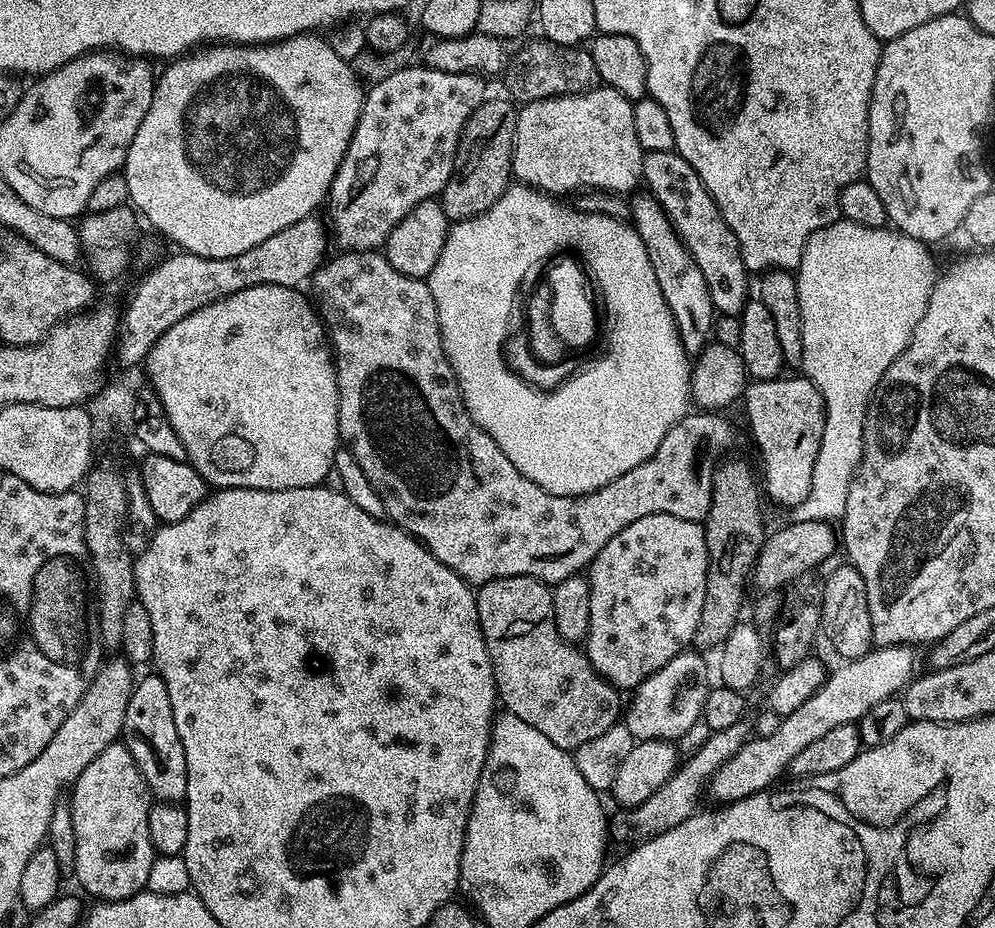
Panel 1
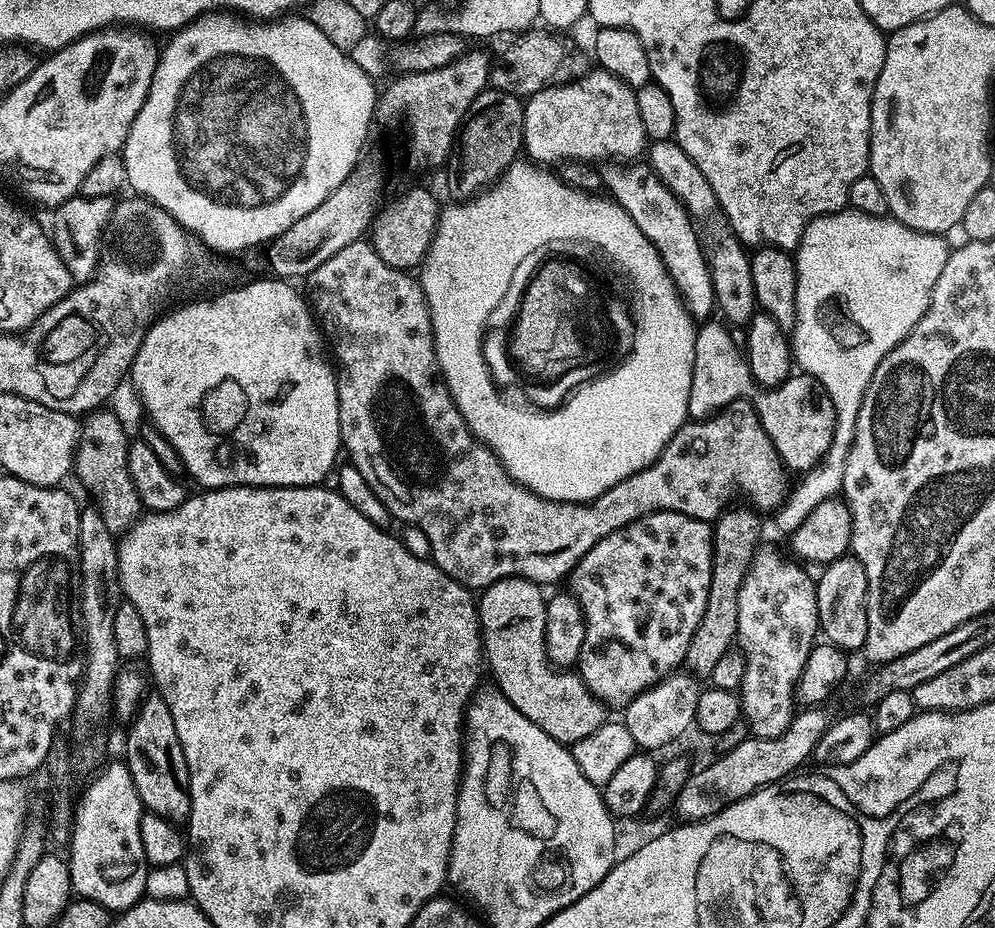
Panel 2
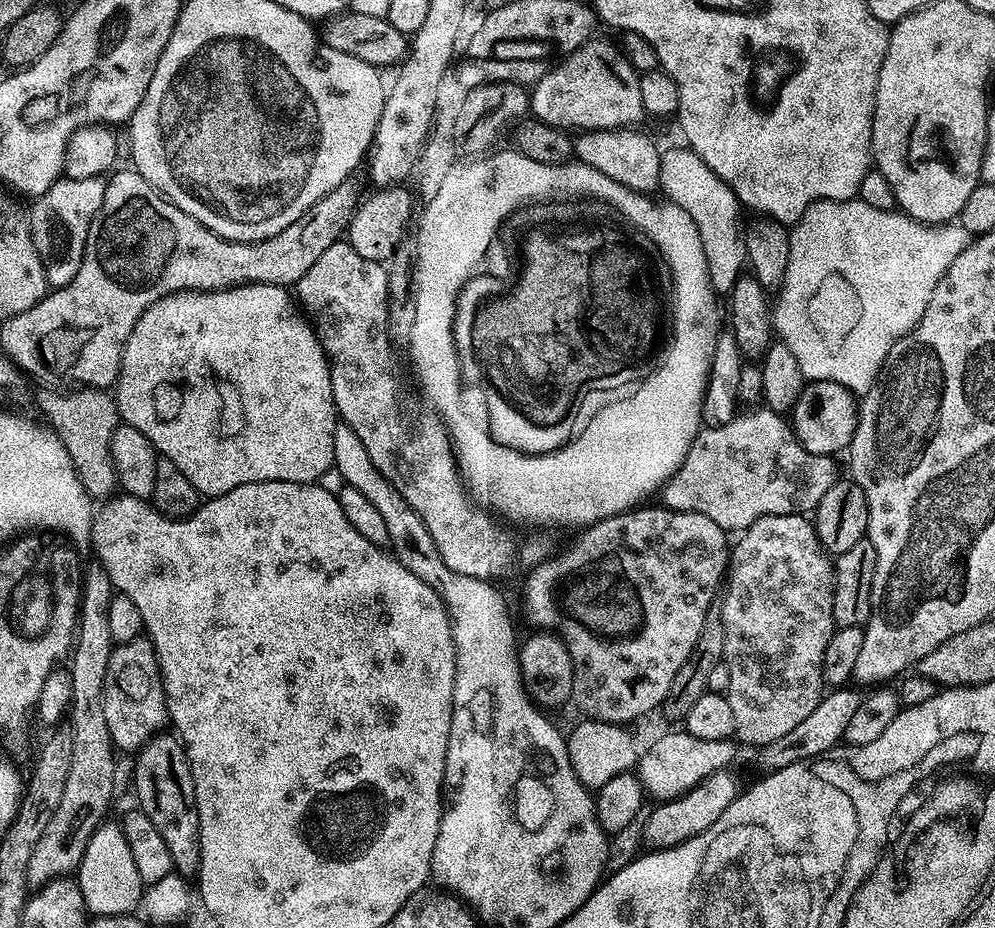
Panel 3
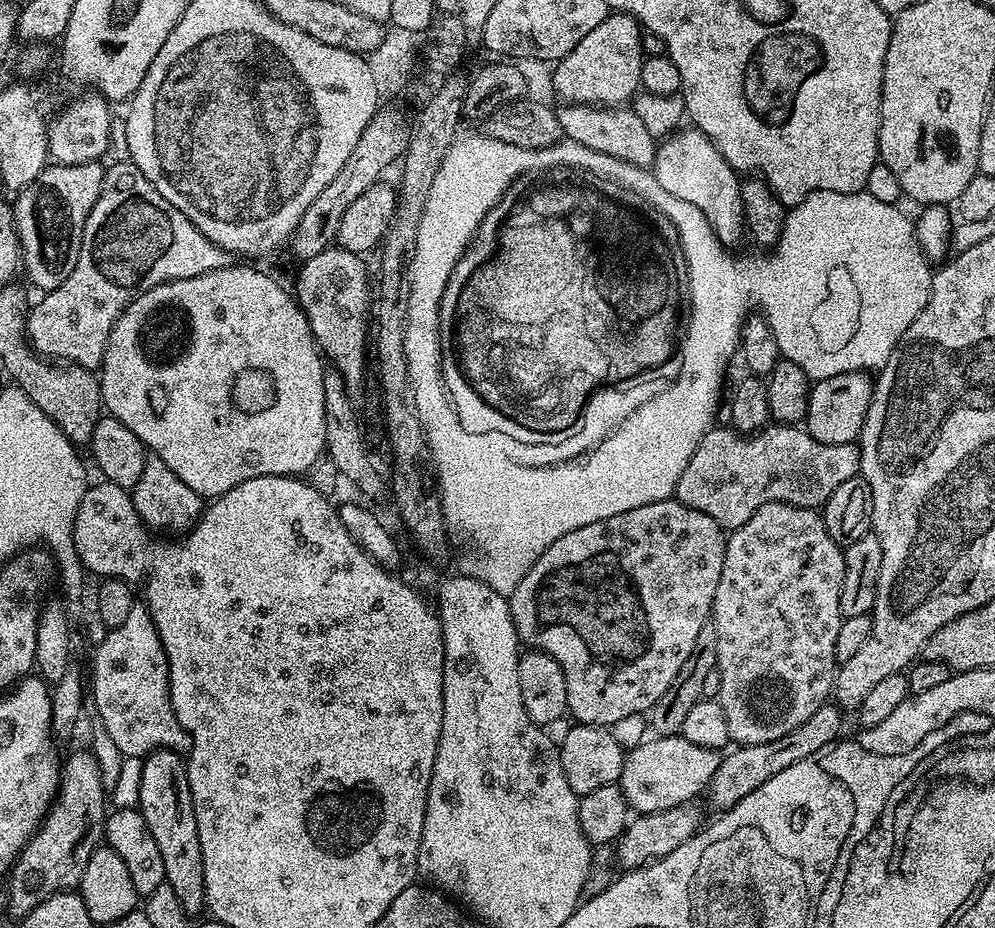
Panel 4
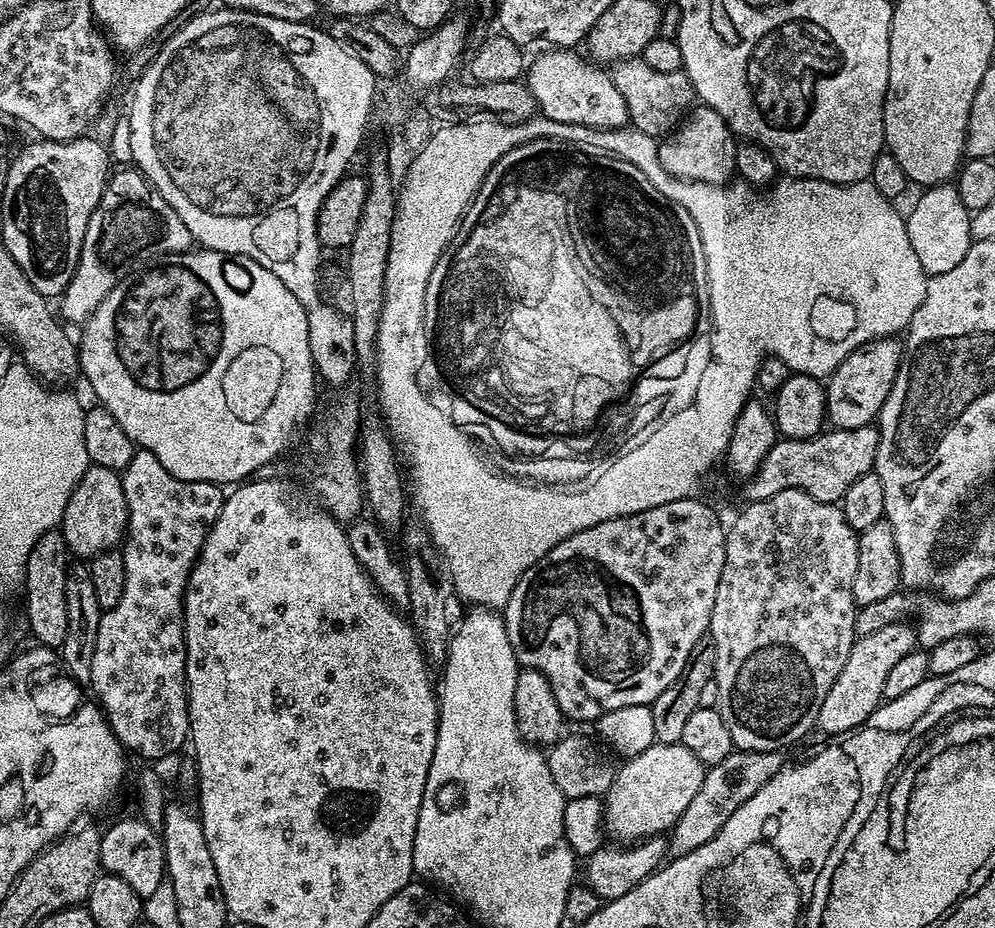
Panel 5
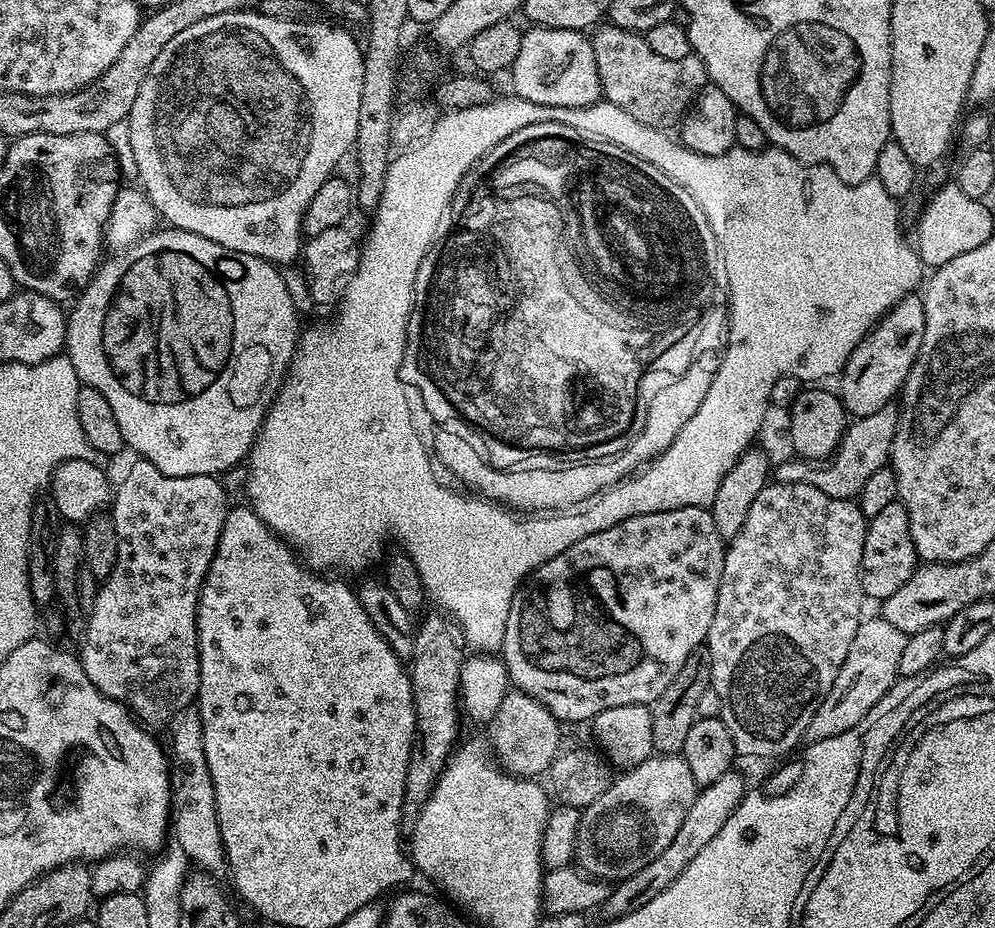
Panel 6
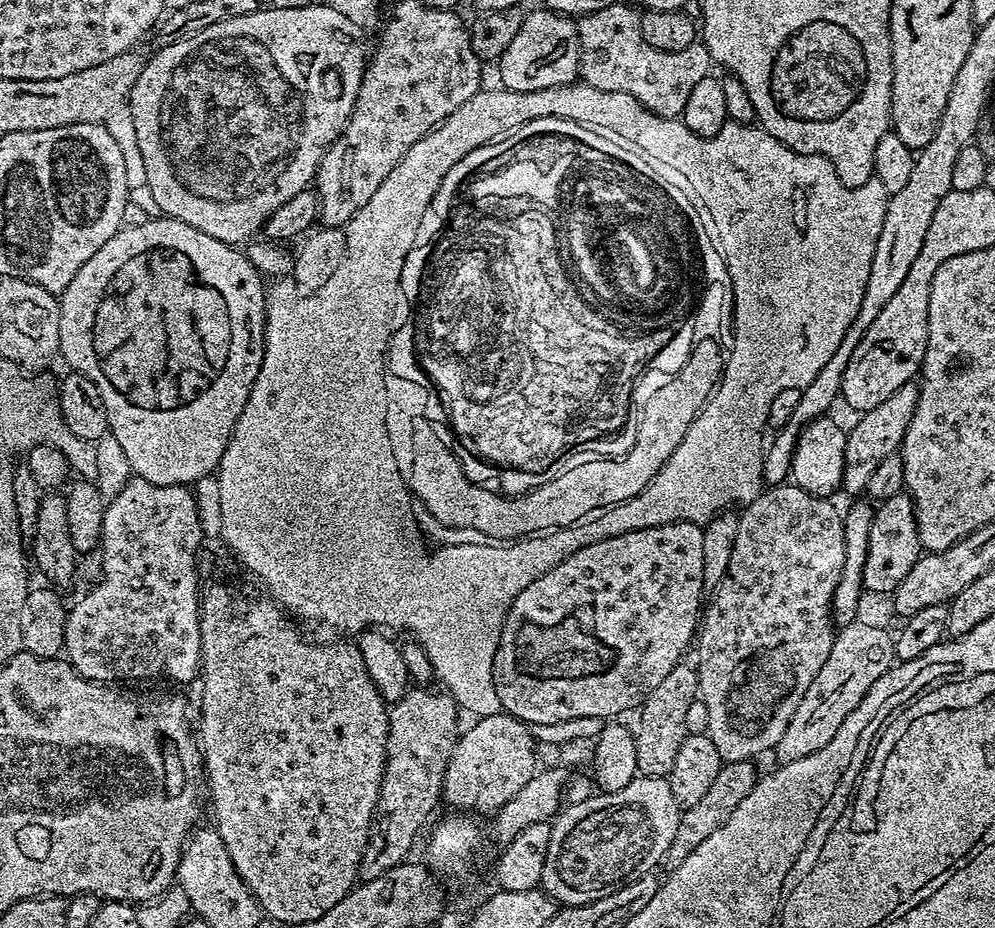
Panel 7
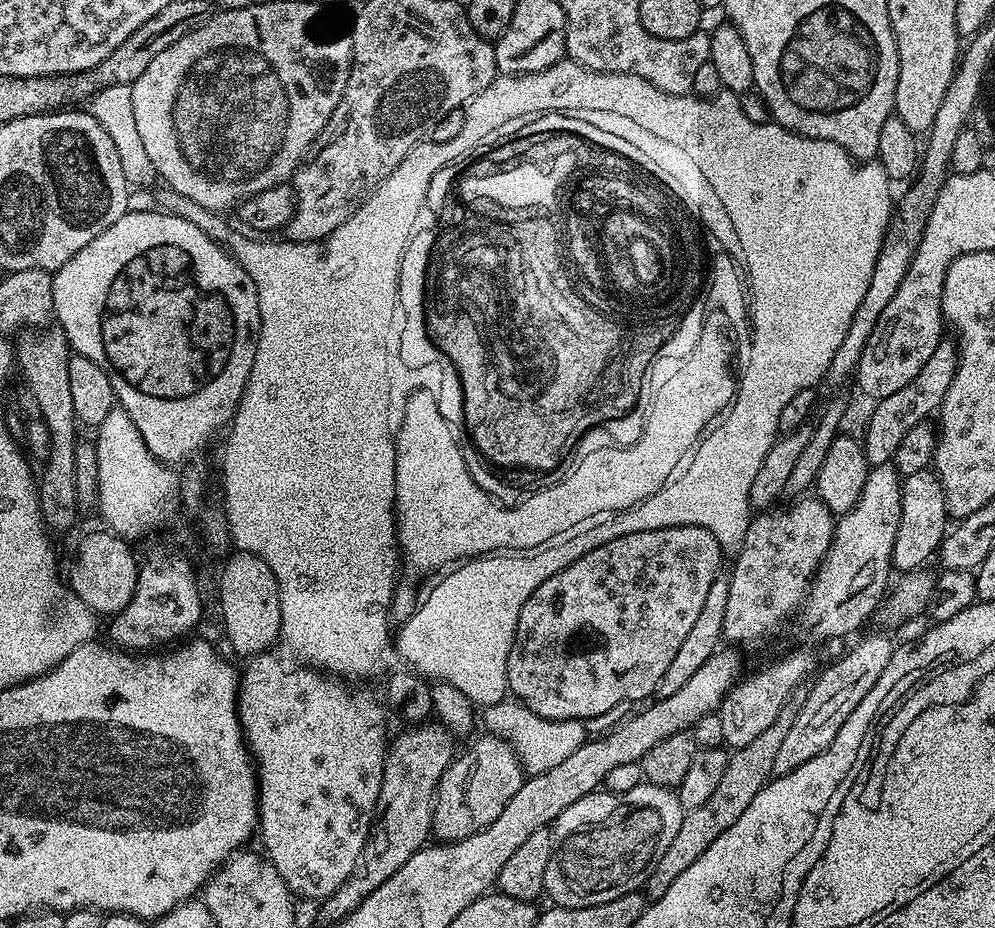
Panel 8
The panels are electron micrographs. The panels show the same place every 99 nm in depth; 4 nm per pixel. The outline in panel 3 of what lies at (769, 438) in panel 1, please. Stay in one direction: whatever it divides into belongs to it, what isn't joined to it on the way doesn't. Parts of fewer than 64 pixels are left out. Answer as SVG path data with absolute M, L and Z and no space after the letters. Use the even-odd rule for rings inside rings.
M813 380L805 383L800 392L790 413L790 425L796 433L796 441L810 454L835 457L836 452L843 453L851 445L857 415L857 399L846 390L846 386L838 386L838 382Z

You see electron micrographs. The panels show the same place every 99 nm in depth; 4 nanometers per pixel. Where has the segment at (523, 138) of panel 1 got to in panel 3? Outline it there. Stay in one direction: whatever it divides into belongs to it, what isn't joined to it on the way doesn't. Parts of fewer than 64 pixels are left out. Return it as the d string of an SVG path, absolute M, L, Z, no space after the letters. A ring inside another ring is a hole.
M593 38L588 41L588 43L582 45L580 48L576 49L574 52L567 53L563 57L564 62L557 66L557 68L551 67L541 80L537 81L536 84L532 85L530 88L530 112L533 117L540 124L548 124L550 127L561 130L571 130L570 128L577 128L575 131L577 133L584 132L611 132L613 130L628 130L636 124L640 119L645 119L646 113L644 107L642 106L642 90L640 89L640 78L641 73L638 73L632 69L630 62L626 57L624 57L623 52L620 51L619 47L615 43L607 44L604 40L599 40L599 38Z

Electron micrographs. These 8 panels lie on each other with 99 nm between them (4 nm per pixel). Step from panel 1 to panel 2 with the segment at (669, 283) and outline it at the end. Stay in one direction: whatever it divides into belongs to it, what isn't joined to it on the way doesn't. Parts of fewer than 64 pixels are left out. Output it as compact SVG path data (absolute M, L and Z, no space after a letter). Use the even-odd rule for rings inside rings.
M608 162L602 168L603 187L607 195L630 214L634 226L651 241L660 253L668 275L676 285L688 311L703 322L713 315L716 295L712 285L712 270L706 252L700 249L693 217L677 196L660 180L656 171L644 162Z

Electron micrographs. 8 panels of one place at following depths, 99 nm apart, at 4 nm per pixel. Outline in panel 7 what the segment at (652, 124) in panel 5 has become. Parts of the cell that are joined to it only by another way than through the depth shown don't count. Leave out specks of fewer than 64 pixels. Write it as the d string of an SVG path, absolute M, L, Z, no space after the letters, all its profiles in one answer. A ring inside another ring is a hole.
M613 2L576 20L583 83L598 90L626 92L658 116L679 117L691 90L713 71L712 55L703 42L691 44L686 46L686 50L677 52L663 52L650 46L650 42L642 38L640 12L631 3L628 4Z

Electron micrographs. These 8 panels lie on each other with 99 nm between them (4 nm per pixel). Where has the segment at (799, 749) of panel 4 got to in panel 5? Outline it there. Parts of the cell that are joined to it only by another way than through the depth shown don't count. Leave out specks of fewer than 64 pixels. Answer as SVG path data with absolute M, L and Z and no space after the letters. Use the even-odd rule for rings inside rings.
M733 750L729 756L722 758L722 762L711 765L705 771L702 786L698 786L698 794L694 794L690 806L682 810L682 818L678 818L678 822L667 837L668 856L672 858L685 856L690 854L690 850L698 850L698 846L706 846L706 842L710 842L710 838L714 838L714 834L718 834L718 830L726 826L726 818L730 818L730 814L734 814L734 810L738 810L738 806L742 806L746 798L754 798L754 794L758 794L758 790L767 780L774 778L774 774L778 774L786 767L784 756L783 751Z

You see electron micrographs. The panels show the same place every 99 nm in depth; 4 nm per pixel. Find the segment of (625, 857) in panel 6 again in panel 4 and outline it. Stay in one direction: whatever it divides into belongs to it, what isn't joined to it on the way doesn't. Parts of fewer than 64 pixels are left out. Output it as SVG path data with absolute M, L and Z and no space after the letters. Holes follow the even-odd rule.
M679 734L656 736L645 739L643 744L625 755L618 783L633 813L670 810L670 806L695 801L696 795L699 792L701 795L712 781L721 759L717 749L694 746L694 742L686 742L686 738Z

